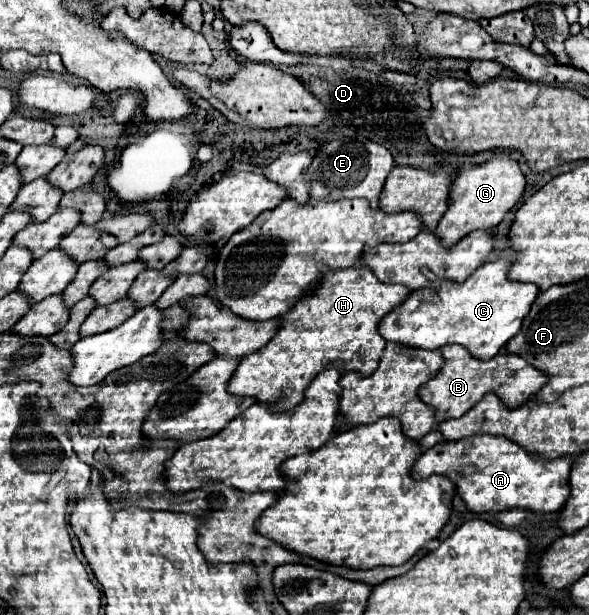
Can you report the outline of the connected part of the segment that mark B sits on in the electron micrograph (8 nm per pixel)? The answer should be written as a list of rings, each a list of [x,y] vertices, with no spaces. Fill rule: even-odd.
[[[460,344],[444,346],[440,348],[440,354],[444,356],[446,364],[434,378],[430,378],[420,388],[420,398],[436,410],[438,422],[444,422],[448,418],[460,418],[460,414],[468,412],[488,392],[500,394],[500,398],[504,398],[504,404],[508,406],[518,406],[518,402],[530,400],[548,382],[548,374],[530,366],[518,354],[500,352],[490,360],[478,360]]]

